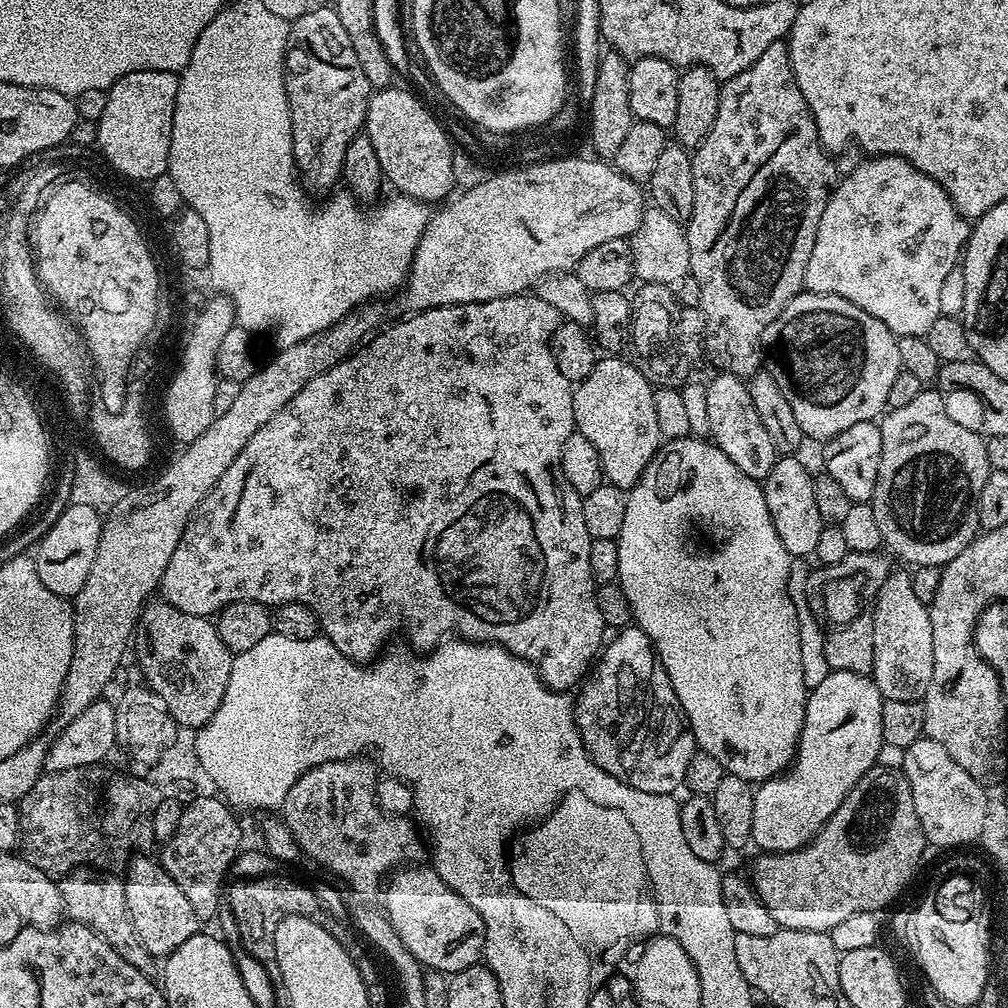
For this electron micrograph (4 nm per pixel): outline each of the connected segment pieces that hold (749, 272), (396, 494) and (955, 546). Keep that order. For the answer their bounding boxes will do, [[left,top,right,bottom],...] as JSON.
[[686,43,829,378],[159,294,606,690],[870,390,990,570]]

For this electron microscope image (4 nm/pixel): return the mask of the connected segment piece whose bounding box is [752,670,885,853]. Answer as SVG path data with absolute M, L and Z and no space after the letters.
M832 670L816 688L809 691L804 725L790 771L787 775L781 774L763 781L755 789L752 844L760 847L761 853L793 852L804 847L831 818L834 810L842 806L846 794L854 790L854 786L870 769L877 767L879 760L876 759L880 756L880 748L885 747L882 732L884 702L885 698L879 692L873 677L862 673Z

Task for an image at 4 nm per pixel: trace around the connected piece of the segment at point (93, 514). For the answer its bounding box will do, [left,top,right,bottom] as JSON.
[34,503,104,598]

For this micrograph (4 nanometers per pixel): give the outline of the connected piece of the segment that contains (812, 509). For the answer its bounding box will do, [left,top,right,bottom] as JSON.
[762,454,826,558]

